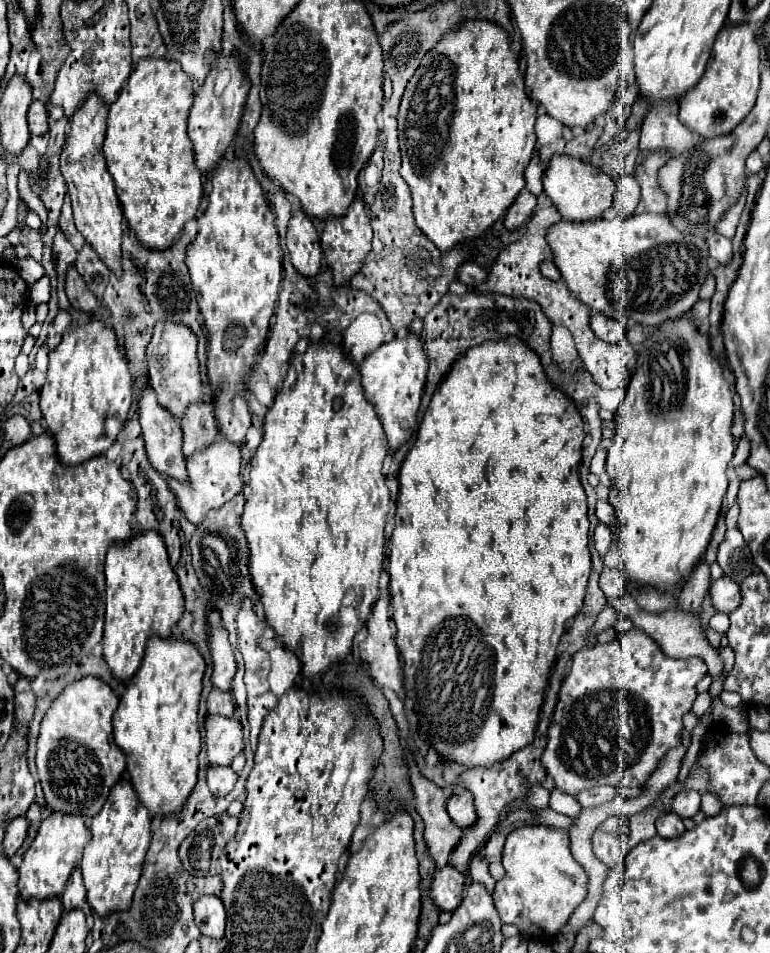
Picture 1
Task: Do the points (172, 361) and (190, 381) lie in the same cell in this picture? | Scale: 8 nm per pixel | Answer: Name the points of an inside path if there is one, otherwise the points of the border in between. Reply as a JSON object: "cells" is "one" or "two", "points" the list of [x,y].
{"cells":"one","points":[[183,373]]}

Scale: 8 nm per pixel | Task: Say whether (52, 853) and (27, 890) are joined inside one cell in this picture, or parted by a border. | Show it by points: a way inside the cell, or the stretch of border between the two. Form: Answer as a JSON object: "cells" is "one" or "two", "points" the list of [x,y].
{"cells":"one","points":[[29,869]]}

